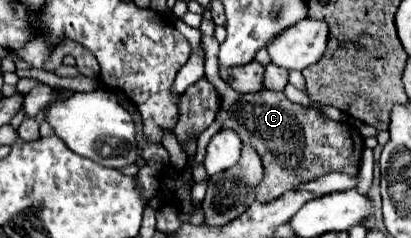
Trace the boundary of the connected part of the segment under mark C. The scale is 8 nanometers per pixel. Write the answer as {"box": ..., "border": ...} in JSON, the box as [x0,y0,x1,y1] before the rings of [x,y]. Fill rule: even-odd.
{"box":[204,36,364,202],"border":[[[204,36],[206,50],[206,78],[216,86],[222,96],[222,110],[218,120],[224,128],[234,130],[244,144],[250,144],[262,156],[266,174],[256,186],[256,200],[270,202],[302,182],[310,182],[330,172],[358,174],[364,140],[350,124],[334,122],[322,112],[290,102],[282,92],[260,90],[256,94],[238,94],[218,76],[218,48],[216,38]]]}

